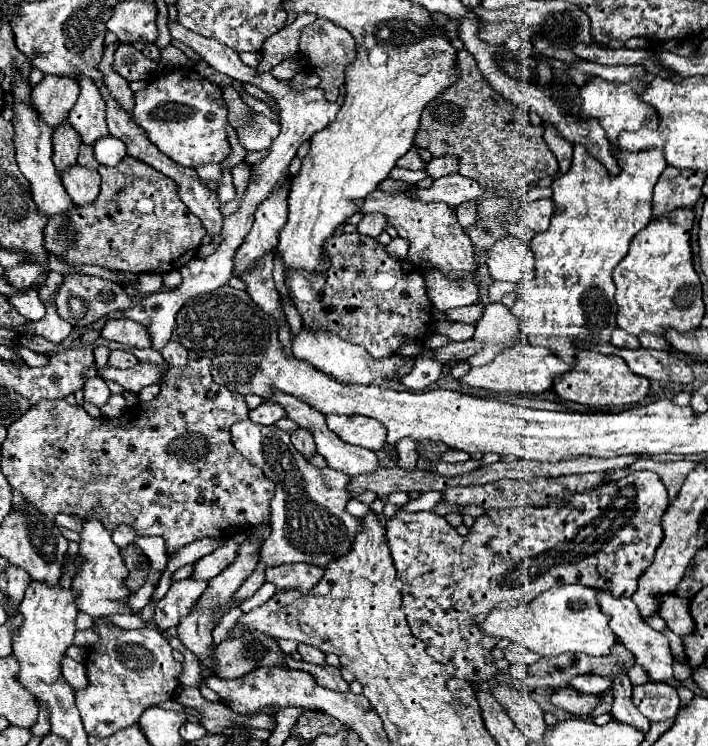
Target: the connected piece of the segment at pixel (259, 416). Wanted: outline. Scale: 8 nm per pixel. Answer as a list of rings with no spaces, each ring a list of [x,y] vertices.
[[[264,400],[258,408],[250,410],[250,418],[252,418],[254,422],[266,424],[266,426],[276,424],[276,422],[278,422],[280,418],[284,418],[284,416],[286,416],[284,408],[282,408],[280,404],[276,404],[276,402],[272,402],[272,400]]]

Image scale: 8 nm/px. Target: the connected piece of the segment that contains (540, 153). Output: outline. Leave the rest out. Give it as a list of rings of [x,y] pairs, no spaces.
[[[465,48],[458,52],[457,68],[460,68],[458,82],[452,84],[444,94],[436,96],[422,112],[420,128],[416,134],[416,144],[430,150],[434,158],[438,156],[456,156],[460,162],[460,174],[474,178],[484,184],[486,190],[520,190],[536,184],[546,176],[558,172],[558,162],[546,142],[542,140],[544,128],[534,126],[528,118],[528,112],[516,108],[510,100],[504,100],[480,74],[476,60]]]

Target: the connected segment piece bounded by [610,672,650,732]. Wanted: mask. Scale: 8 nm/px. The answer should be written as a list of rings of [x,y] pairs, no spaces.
[[[620,672],[620,676],[614,678],[612,684],[612,694],[614,694],[614,704],[612,704],[612,718],[620,720],[620,722],[628,722],[630,726],[636,726],[638,730],[650,730],[650,722],[640,716],[640,712],[636,710],[636,706],[632,704],[632,690],[630,690],[630,680],[626,672]]]

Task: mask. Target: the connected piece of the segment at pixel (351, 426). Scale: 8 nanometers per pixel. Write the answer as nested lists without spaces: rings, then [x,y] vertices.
[[[330,414],[326,416],[328,428],[338,434],[342,440],[348,440],[348,444],[364,446],[368,450],[382,450],[386,446],[386,428],[366,416],[338,416]]]

